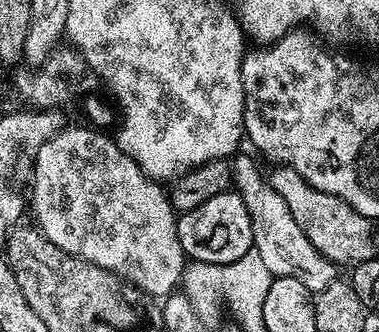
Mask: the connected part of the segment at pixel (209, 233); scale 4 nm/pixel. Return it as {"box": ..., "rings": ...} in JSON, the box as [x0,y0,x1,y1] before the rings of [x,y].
{"box":[177,189,254,263],"rings":[[[231,189],[216,193],[216,197],[204,201],[195,211],[183,211],[177,216],[178,236],[187,260],[195,263],[231,263],[240,261],[254,245],[252,217],[248,217],[248,205]]]}

